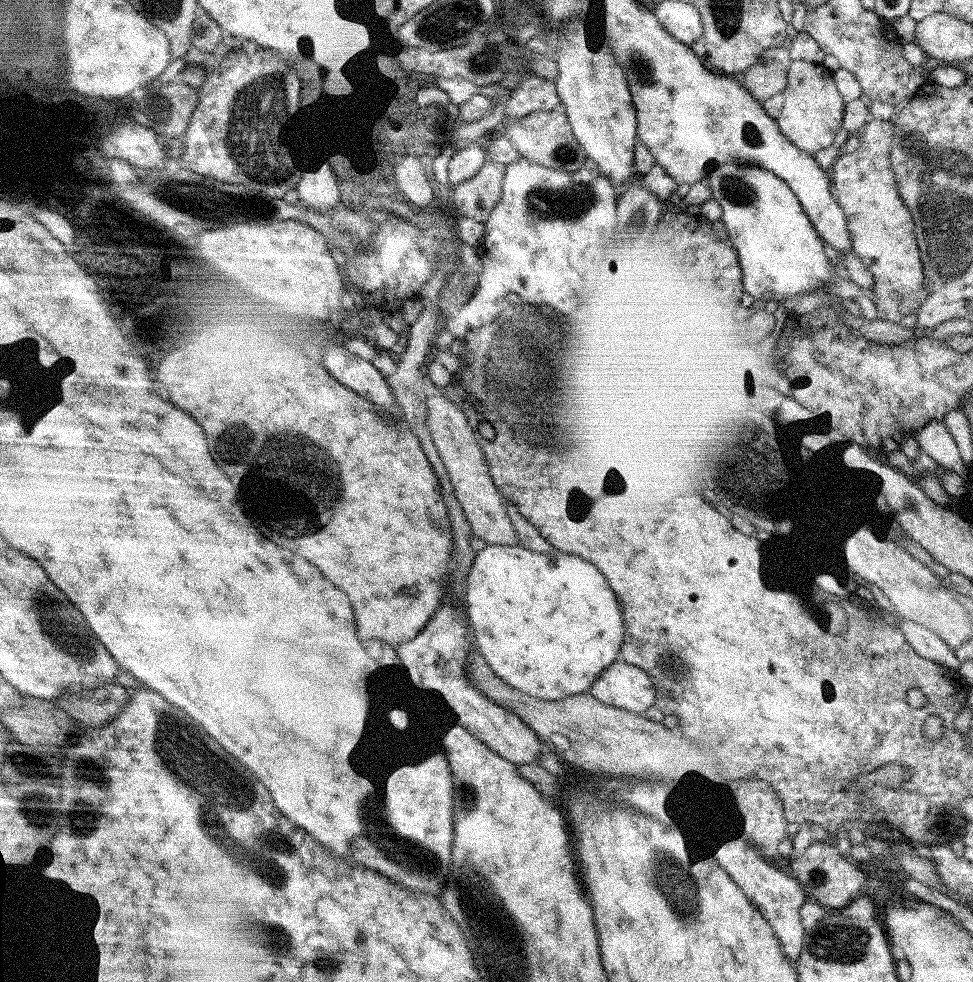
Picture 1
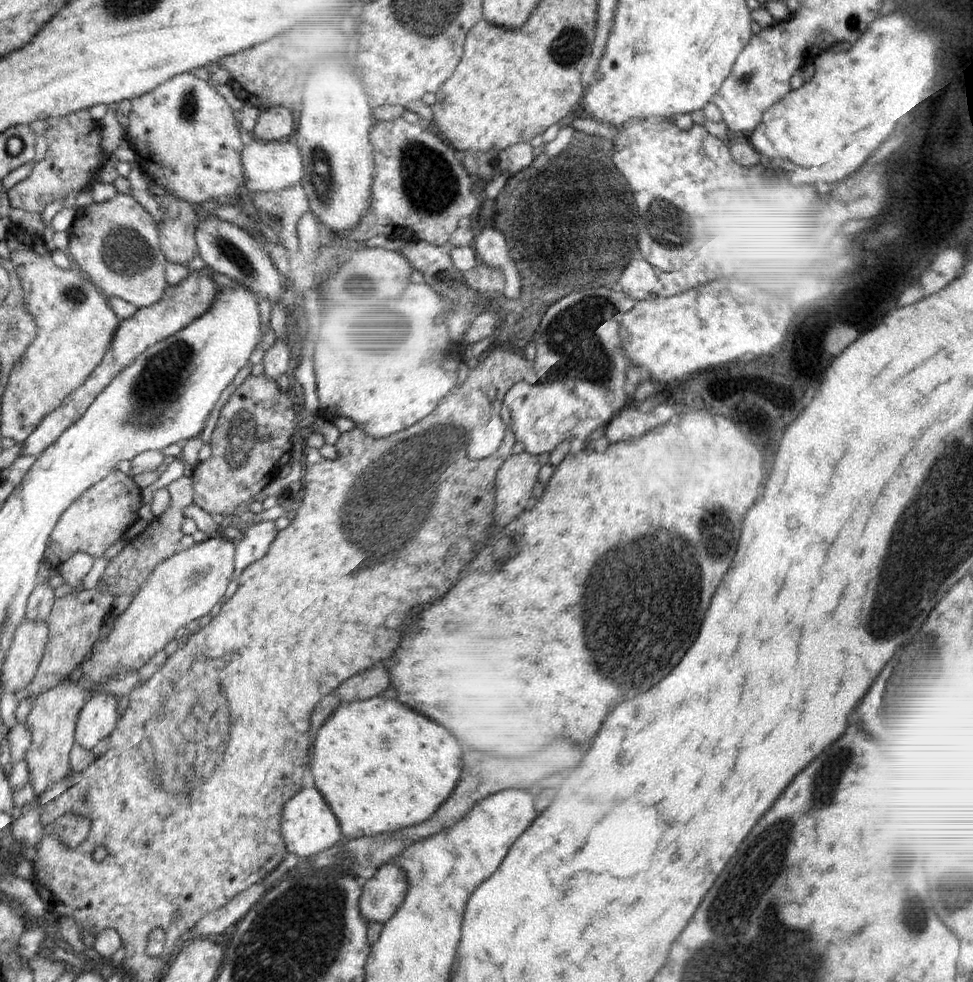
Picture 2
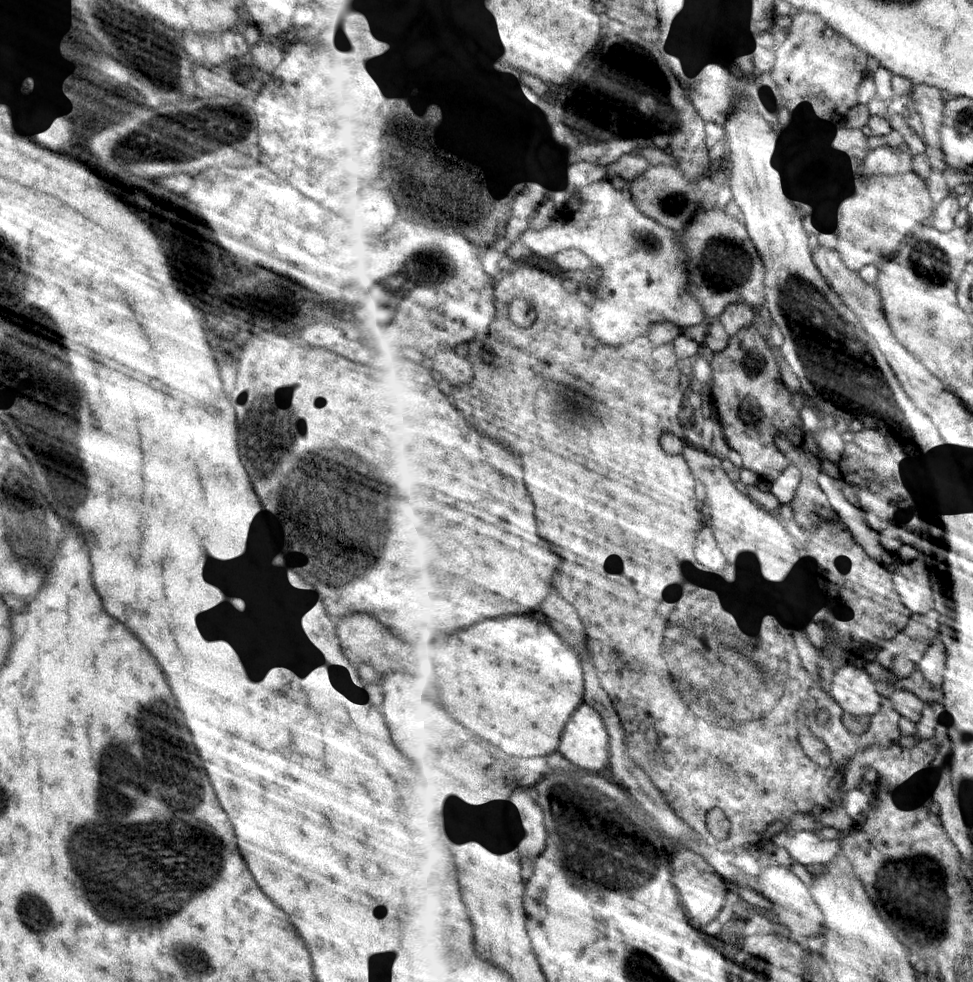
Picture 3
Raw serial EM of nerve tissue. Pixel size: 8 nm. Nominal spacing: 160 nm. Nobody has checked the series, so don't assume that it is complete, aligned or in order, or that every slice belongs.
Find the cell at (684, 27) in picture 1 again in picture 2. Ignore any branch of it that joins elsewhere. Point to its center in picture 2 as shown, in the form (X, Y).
(268, 166)

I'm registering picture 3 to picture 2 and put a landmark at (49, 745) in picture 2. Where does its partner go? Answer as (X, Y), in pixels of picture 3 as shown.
(892, 711)

